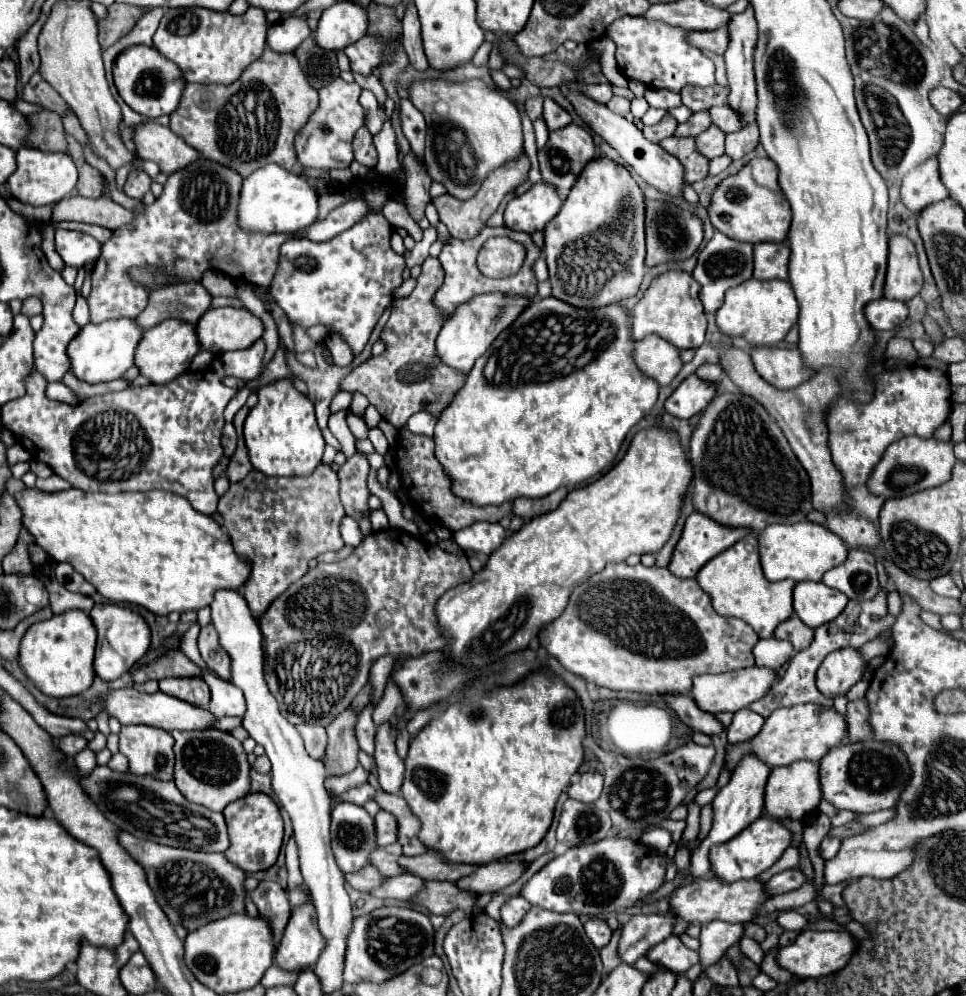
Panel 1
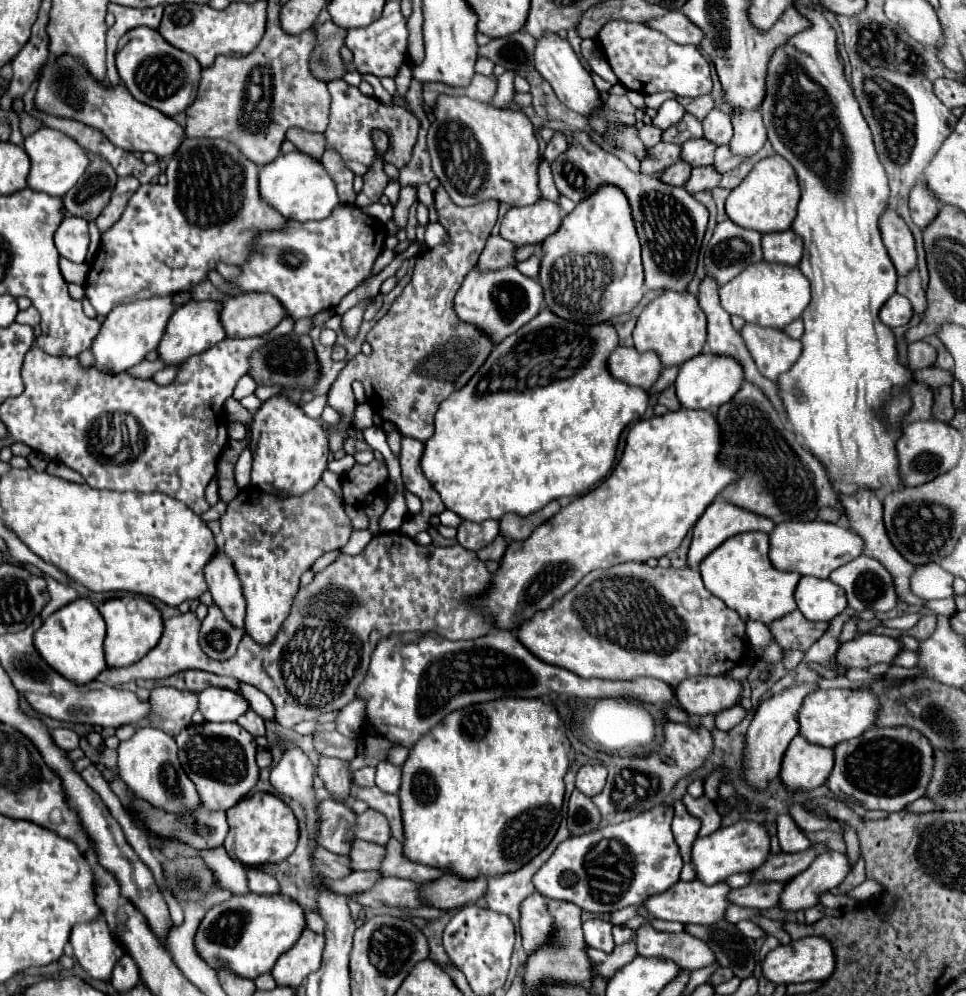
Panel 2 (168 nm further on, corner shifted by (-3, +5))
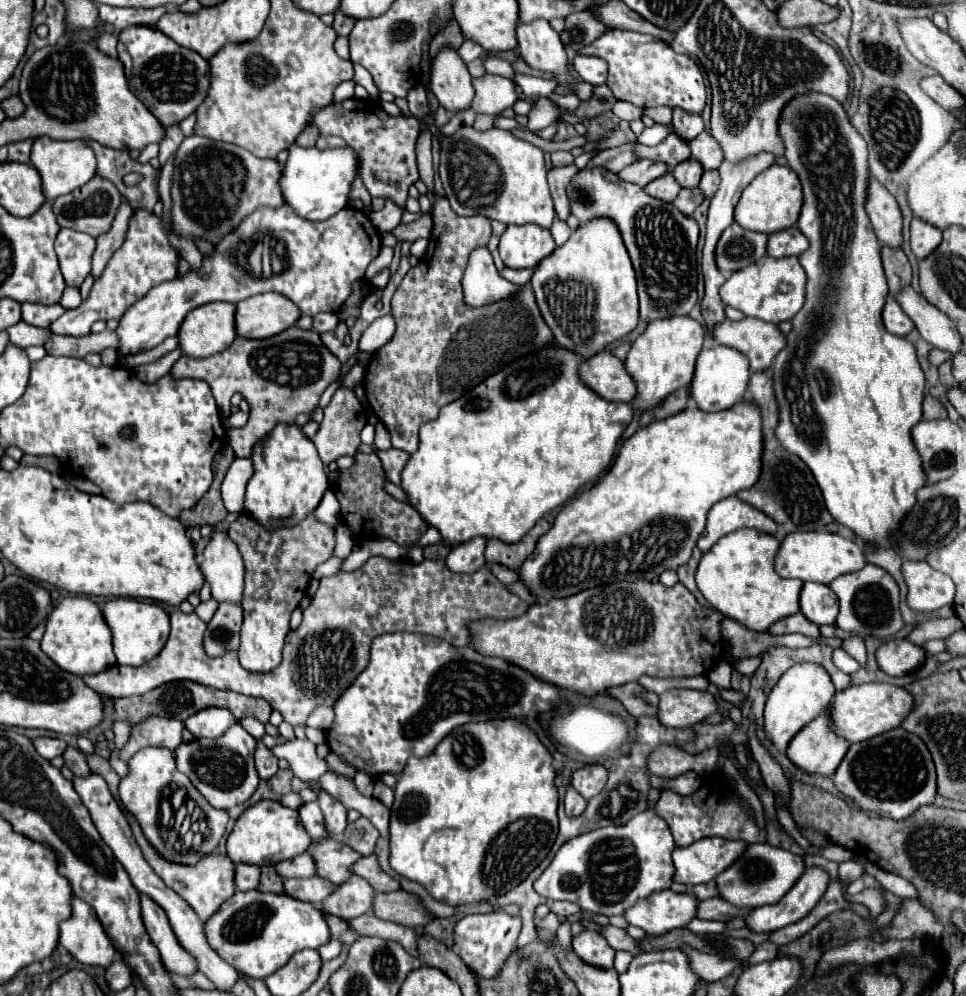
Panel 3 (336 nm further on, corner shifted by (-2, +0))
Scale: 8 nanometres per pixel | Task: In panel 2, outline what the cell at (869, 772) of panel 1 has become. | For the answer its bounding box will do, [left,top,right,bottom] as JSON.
[828,726,934,812]

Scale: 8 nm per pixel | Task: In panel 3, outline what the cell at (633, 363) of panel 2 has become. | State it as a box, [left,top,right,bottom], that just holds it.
[579,351,637,403]

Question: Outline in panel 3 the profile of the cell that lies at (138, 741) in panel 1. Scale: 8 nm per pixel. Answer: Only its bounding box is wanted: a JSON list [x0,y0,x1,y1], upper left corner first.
[119,747,227,863]

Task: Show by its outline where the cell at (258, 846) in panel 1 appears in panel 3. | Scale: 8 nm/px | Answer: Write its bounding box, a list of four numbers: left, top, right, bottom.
[227,801,311,863]

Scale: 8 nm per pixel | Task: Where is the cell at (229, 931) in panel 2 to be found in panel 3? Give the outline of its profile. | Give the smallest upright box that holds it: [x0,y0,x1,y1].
[205,891,331,979]

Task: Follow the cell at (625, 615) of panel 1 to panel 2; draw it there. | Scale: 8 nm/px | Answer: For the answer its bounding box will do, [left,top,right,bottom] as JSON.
[516,562,746,686]

